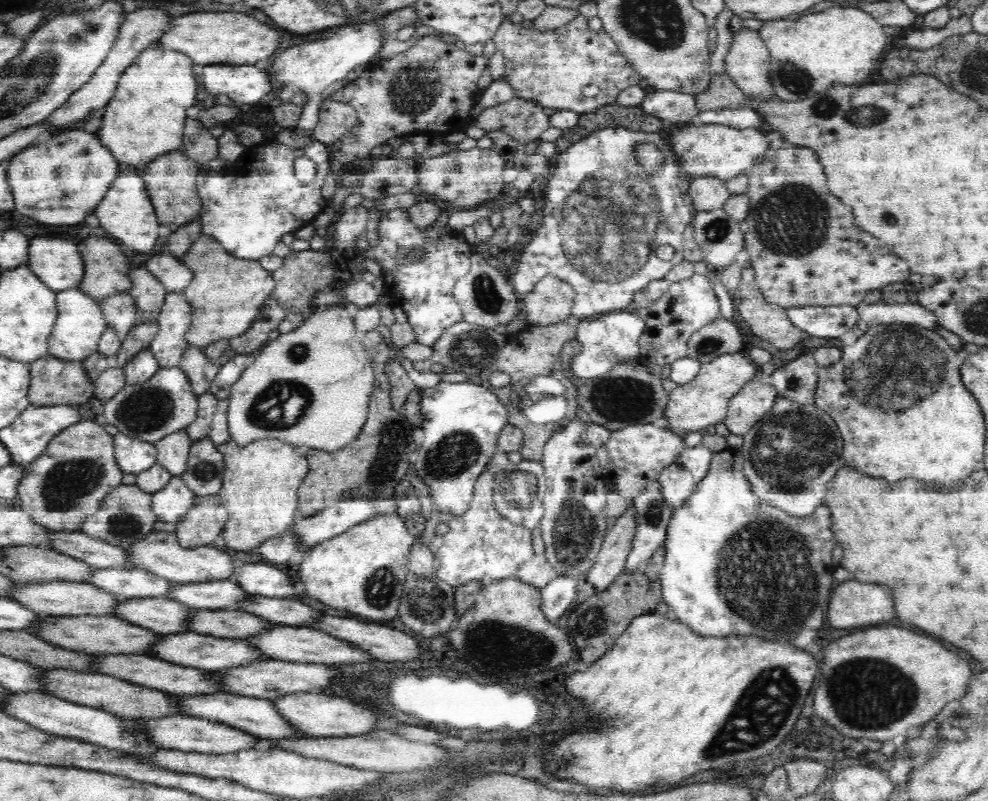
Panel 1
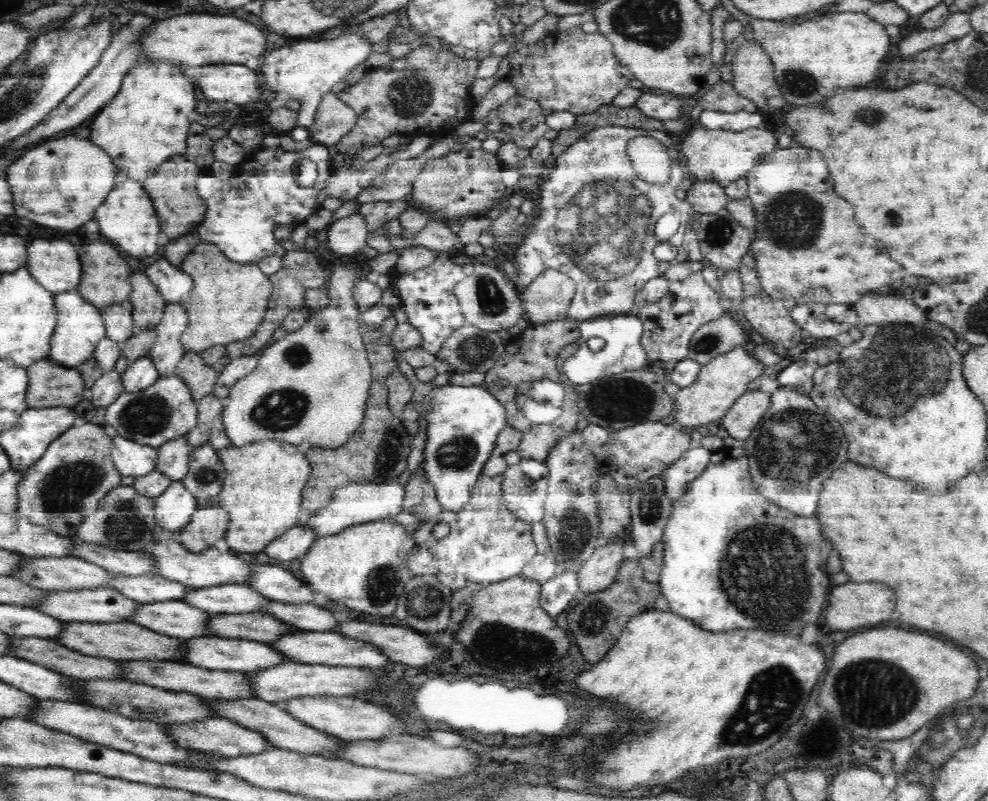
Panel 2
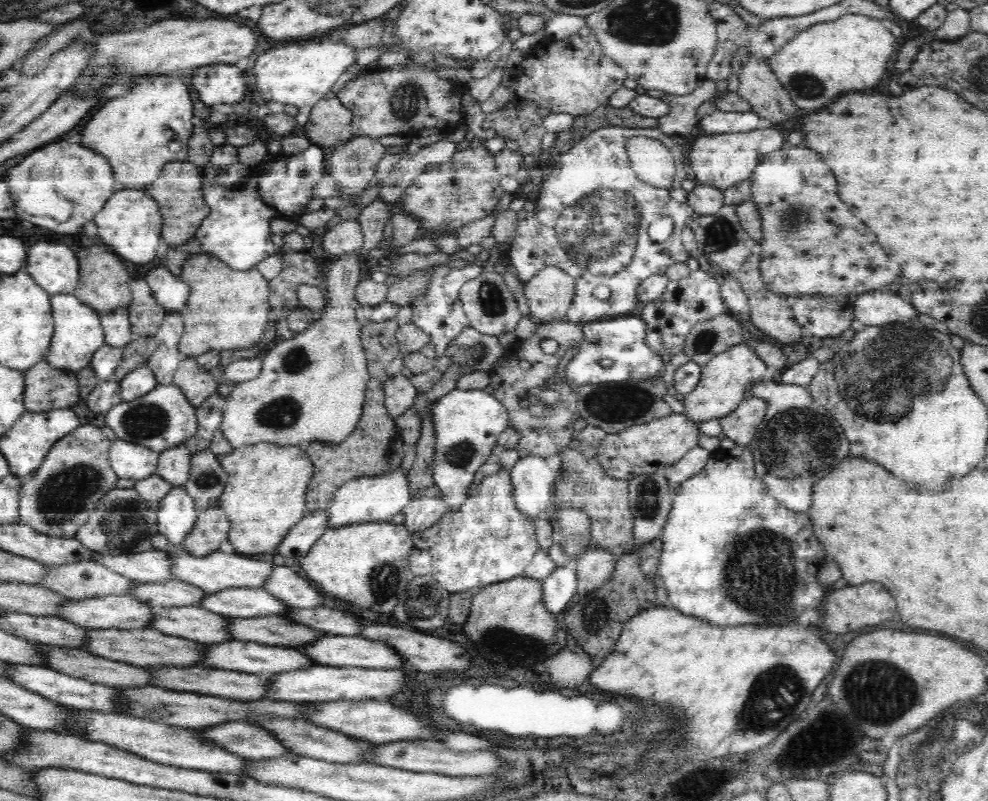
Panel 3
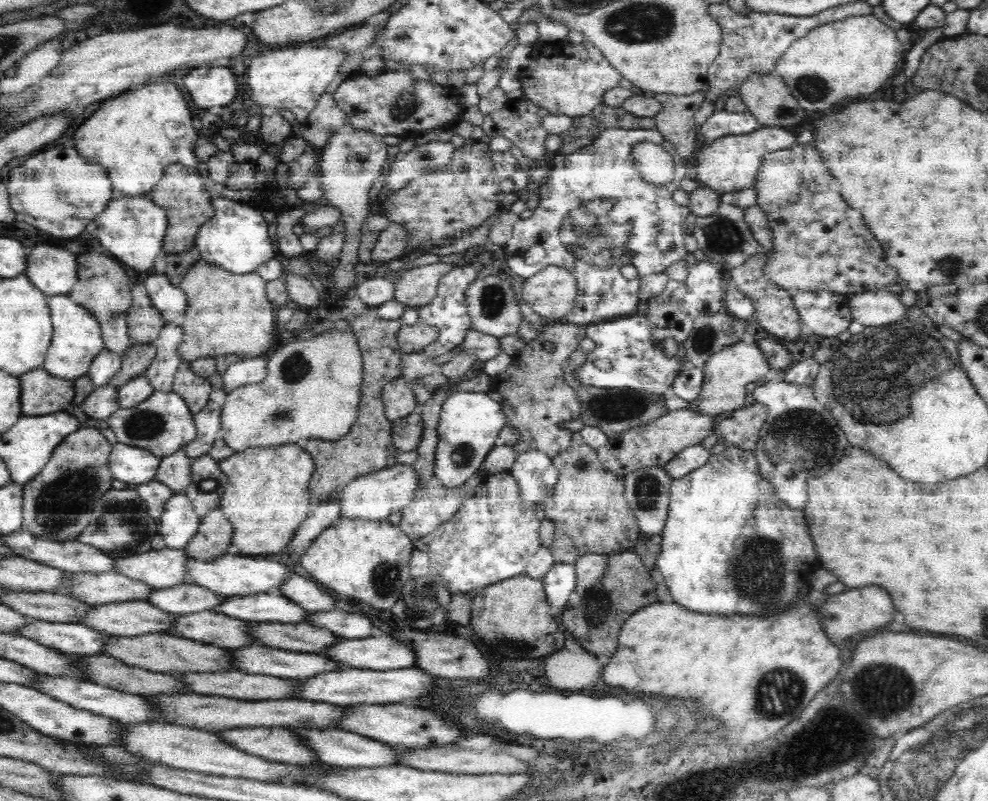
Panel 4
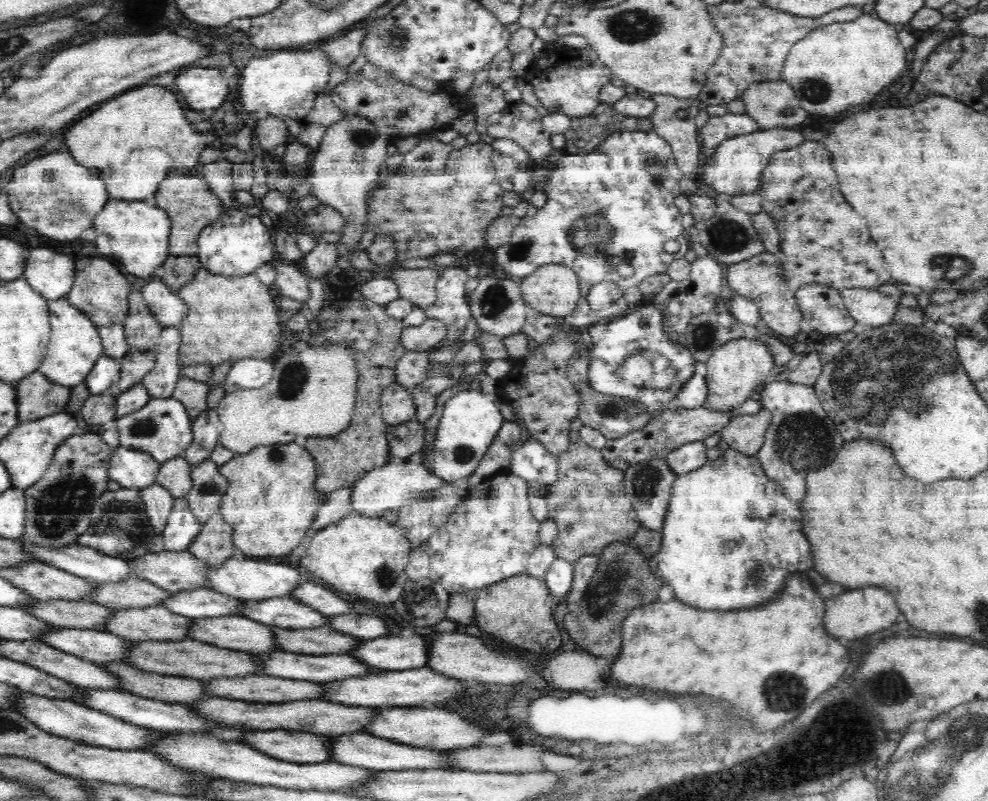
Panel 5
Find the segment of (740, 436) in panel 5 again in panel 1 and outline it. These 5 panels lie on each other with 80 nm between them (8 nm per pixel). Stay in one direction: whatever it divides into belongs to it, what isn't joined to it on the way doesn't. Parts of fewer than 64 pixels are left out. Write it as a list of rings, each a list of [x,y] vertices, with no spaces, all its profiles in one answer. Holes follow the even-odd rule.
[[[759,370],[730,399],[723,423],[732,434],[744,436],[773,407],[777,397],[774,386],[760,381]]]

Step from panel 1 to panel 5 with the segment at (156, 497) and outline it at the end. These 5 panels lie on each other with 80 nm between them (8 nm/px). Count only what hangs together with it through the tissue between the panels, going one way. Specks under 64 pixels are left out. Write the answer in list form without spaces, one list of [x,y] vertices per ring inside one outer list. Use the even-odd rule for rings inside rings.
[[[176,497],[163,530],[164,548],[170,552],[188,551],[203,528],[203,523],[194,517],[186,497]]]

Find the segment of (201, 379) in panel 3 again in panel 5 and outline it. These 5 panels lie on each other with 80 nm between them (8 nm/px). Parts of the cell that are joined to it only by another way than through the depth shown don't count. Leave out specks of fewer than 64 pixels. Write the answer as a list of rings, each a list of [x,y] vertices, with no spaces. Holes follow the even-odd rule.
[[[180,375],[175,384],[173,396],[185,405],[190,420],[193,421],[202,411],[207,410],[208,390],[210,390],[208,382]]]

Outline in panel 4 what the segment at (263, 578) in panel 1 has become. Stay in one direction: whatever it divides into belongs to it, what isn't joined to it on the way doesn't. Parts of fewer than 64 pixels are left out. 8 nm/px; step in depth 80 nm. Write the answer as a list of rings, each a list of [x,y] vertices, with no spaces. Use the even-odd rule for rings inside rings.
[[[290,574],[279,585],[278,594],[285,596],[309,612],[328,612],[336,608],[336,600],[313,580]]]

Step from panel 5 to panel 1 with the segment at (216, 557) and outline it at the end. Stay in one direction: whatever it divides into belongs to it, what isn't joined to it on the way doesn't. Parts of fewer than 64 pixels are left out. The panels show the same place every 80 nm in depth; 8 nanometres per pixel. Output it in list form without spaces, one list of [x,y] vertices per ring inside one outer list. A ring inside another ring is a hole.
[[[219,495],[195,496],[192,508],[180,518],[175,534],[186,548],[211,545],[222,535],[228,513]]]

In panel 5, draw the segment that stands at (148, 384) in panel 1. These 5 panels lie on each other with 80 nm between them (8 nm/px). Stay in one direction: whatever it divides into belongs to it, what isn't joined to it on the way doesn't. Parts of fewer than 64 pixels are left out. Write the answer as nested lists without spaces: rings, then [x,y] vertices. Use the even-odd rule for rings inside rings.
[[[176,397],[151,398],[133,413],[124,413],[113,421],[120,446],[150,453],[160,464],[181,456],[193,439],[193,423],[184,404]]]

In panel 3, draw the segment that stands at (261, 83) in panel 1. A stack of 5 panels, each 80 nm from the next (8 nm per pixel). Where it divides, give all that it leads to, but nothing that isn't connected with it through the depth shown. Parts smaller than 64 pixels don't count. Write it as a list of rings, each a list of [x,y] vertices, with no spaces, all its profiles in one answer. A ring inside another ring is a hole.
[[[212,64],[196,69],[191,83],[200,102],[212,107],[219,103],[242,102],[248,90],[246,78],[244,71],[230,64]]]

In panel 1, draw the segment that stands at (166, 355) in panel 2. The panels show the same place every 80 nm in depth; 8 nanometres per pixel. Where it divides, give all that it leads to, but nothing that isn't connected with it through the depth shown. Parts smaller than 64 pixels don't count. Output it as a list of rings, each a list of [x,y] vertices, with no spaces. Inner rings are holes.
[[[167,292],[158,315],[158,334],[154,336],[149,350],[158,361],[159,368],[178,365],[189,347],[185,334],[193,320],[192,307],[185,299],[185,293]]]

